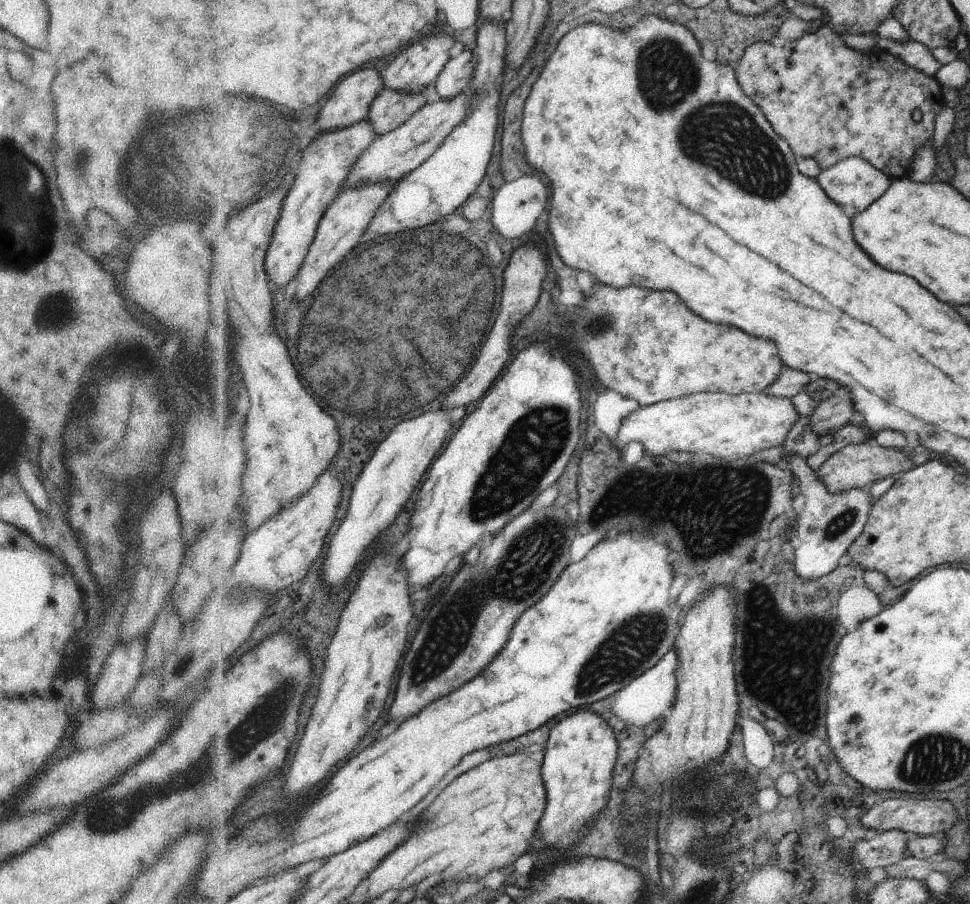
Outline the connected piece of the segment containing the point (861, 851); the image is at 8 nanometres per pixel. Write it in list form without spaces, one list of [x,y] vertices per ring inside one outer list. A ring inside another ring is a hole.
[[[900,830],[878,832],[872,840],[860,840],[854,846],[852,856],[868,869],[898,863],[908,858],[906,844],[910,840],[910,835],[912,834]]]

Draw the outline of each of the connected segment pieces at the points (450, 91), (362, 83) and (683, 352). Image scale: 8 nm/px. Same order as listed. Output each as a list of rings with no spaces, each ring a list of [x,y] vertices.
[[[462,48],[452,57],[450,64],[434,84],[442,98],[454,100],[467,88],[474,78],[472,58],[473,51],[468,48]]]
[[[366,68],[366,70],[360,70],[358,74],[348,76],[336,88],[336,92],[330,98],[330,102],[327,102],[320,111],[317,125],[314,125],[312,129],[318,130],[318,133],[336,132],[336,130],[344,130],[350,128],[350,126],[358,125],[359,122],[371,117],[370,108],[372,108],[372,104],[386,89],[384,88],[382,74],[378,70],[374,70],[374,68]]]
[[[594,284],[592,292],[582,298],[578,310],[566,318],[558,340],[566,352],[578,352],[580,358],[592,366],[602,386],[644,406],[702,392],[726,392],[730,395],[760,392],[776,380],[782,368],[776,346],[772,342],[752,338],[738,328],[710,324],[692,314],[676,298],[676,294],[646,290],[640,286],[616,290],[610,286]]]

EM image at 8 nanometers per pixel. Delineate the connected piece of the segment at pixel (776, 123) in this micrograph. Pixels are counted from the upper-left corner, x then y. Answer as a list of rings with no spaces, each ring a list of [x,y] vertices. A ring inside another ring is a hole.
[[[825,19],[816,32],[805,33],[784,46],[764,41],[750,45],[734,69],[744,94],[763,111],[775,130],[782,136],[784,128],[790,128],[782,137],[787,139],[798,160],[813,158],[822,170],[838,165],[844,158],[863,158],[890,179],[910,178],[912,158],[920,147],[932,145],[934,120],[945,107],[944,87],[935,77],[908,66],[886,49],[858,52],[844,44]],[[786,116],[790,118],[788,126],[782,120]]]

